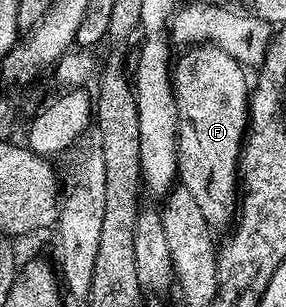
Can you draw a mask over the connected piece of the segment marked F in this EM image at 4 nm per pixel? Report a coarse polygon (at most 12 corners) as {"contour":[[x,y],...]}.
{"contour":[[213,44],[173,65],[178,176],[216,230],[241,197],[244,66]]}

